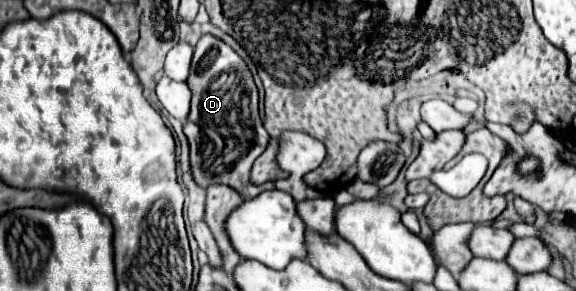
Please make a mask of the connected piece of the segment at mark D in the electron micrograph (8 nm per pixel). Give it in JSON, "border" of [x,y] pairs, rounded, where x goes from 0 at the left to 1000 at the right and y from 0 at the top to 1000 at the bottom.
{"border":[[[354,120],[337,168],[333,230],[330,230],[330,258],[326,258],[326,299],[333,313],[333,375],[330,375],[326,416],[319,423],[319,464],[326,471],[326,498],[330,498],[333,608],[337,608],[340,636],[347,636],[351,649],[361,649],[365,636],[392,636],[392,643],[403,643],[406,656],[413,656],[424,691],[434,691],[462,649],[462,636],[434,636],[431,595],[434,595],[434,574],[444,553],[444,540],[451,540],[458,526],[458,512],[469,485],[469,464],[455,430],[455,409],[444,381],[444,354],[427,347],[438,333],[427,333],[427,320],[420,320],[420,333],[417,333],[417,320],[403,320],[399,292],[441,292],[427,216],[396,155],[389,155],[385,141],[378,141],[368,120]]]}

